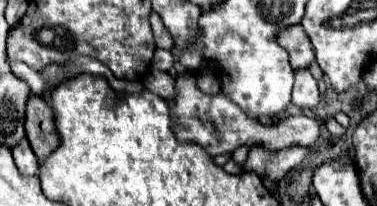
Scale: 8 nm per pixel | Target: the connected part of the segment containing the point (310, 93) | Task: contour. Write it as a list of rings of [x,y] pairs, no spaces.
[[[298,69],[294,71],[296,83],[294,83],[294,91],[292,91],[292,103],[298,107],[314,107],[318,105],[318,85],[316,79],[310,75],[310,71]]]

